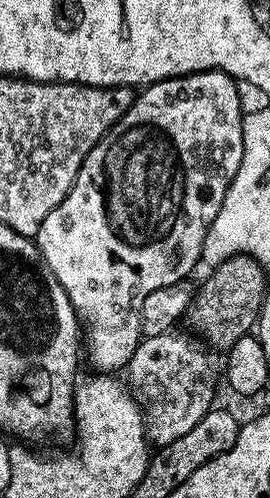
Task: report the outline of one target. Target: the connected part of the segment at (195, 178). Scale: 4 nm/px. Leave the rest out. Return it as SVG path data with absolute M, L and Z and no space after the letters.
M210 69L209 71L201 71L200 73L190 73L184 77L171 77L167 81L155 81L153 84L146 86L136 96L134 103L129 107L129 111L125 111L125 115L121 115L121 119L117 119L117 123L112 127L103 138L93 147L93 151L89 151L89 155L83 160L83 166L79 169L77 179L73 183L73 187L65 195L65 199L61 199L61 203L57 207L53 207L53 211L49 211L49 215L45 215L45 219L41 223L41 227L35 233L33 238L36 245L39 246L39 254L43 256L43 263L47 266L48 271L57 279L57 283L61 283L61 287L65 291L65 295L69 295L69 303L75 309L75 316L85 326L85 357L96 365L98 372L103 375L111 375L116 371L126 370L127 361L133 355L133 351L141 340L141 330L139 327L139 305L137 298L149 296L153 291L157 291L166 285L176 285L178 281L184 280L188 276L187 272L194 267L203 257L203 244L205 243L205 235L209 231L209 227L213 223L213 219L217 219L217 211L221 211L221 203L227 194L227 187L233 183L233 179L237 175L237 171L243 165L243 118L245 116L245 108L243 109L243 101L239 98L240 86L234 77L228 73L222 73L219 69Z

